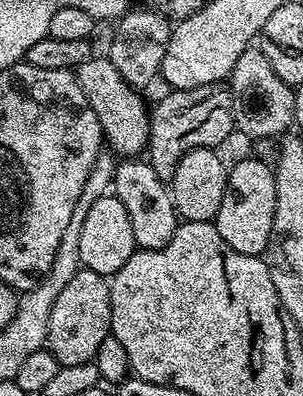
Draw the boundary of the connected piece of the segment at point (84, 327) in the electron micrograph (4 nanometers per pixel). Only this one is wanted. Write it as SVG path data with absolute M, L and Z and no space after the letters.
M79 269L77 276L61 288L53 312L49 312L46 349L57 356L60 366L93 362L101 340L111 334L111 288L108 279L92 270Z

